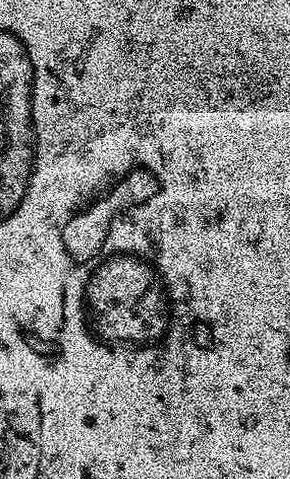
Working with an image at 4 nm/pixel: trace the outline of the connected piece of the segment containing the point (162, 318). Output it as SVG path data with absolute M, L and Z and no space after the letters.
M115 253L103 258L90 272L90 279L86 282L86 310L89 322L92 324L92 331L97 338L111 345L154 345L165 340L170 328L170 304L166 293L166 287L162 283L162 278L158 276L158 268L153 263L139 257L134 253Z

